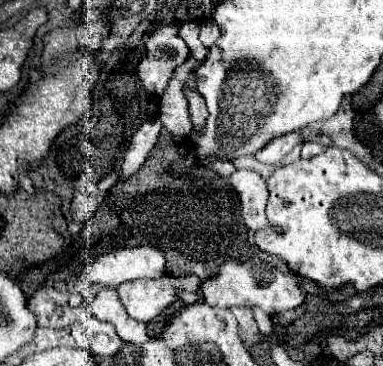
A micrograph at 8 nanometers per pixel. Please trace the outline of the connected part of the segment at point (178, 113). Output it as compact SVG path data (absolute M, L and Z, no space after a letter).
M189 55L187 61L183 65L179 65L179 69L175 69L175 75L171 77L171 81L167 83L165 91L161 93L161 123L167 131L175 133L175 135L189 135L191 133L191 119L189 119L189 111L187 111L187 99L183 93L183 83L187 81L189 73L195 69L195 59Z

